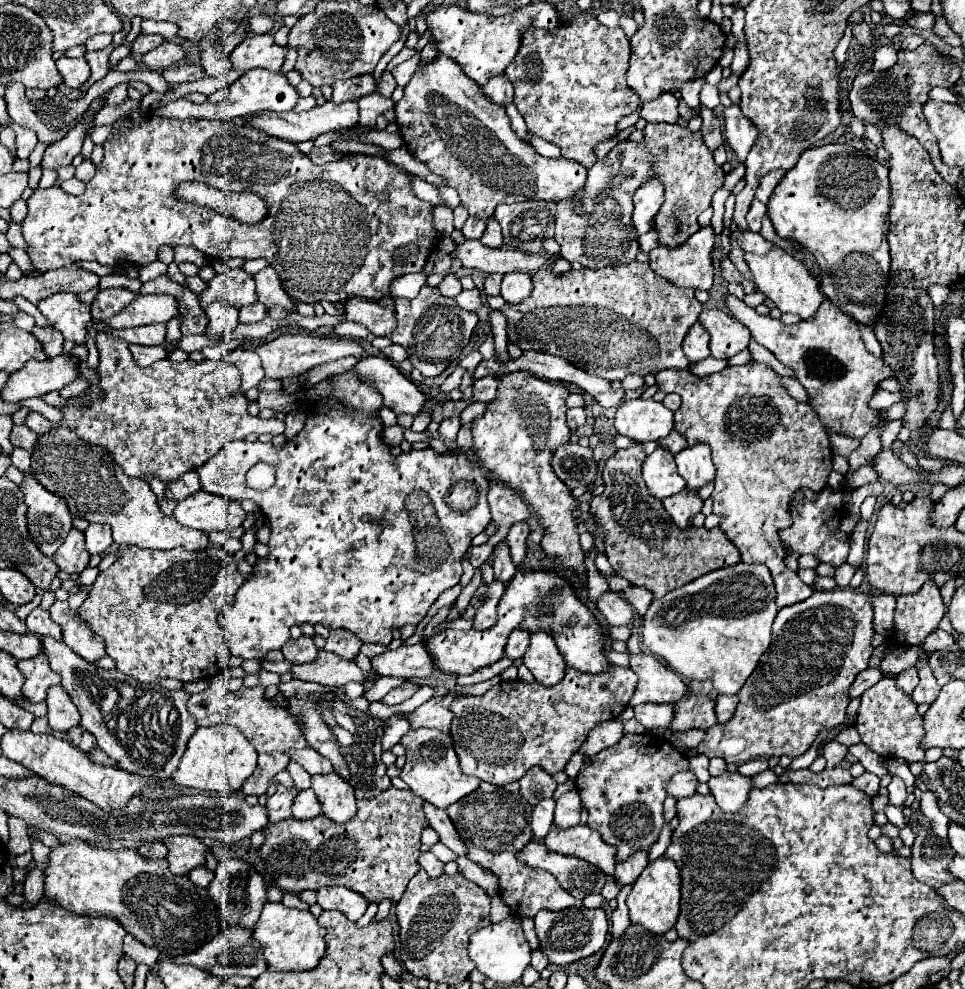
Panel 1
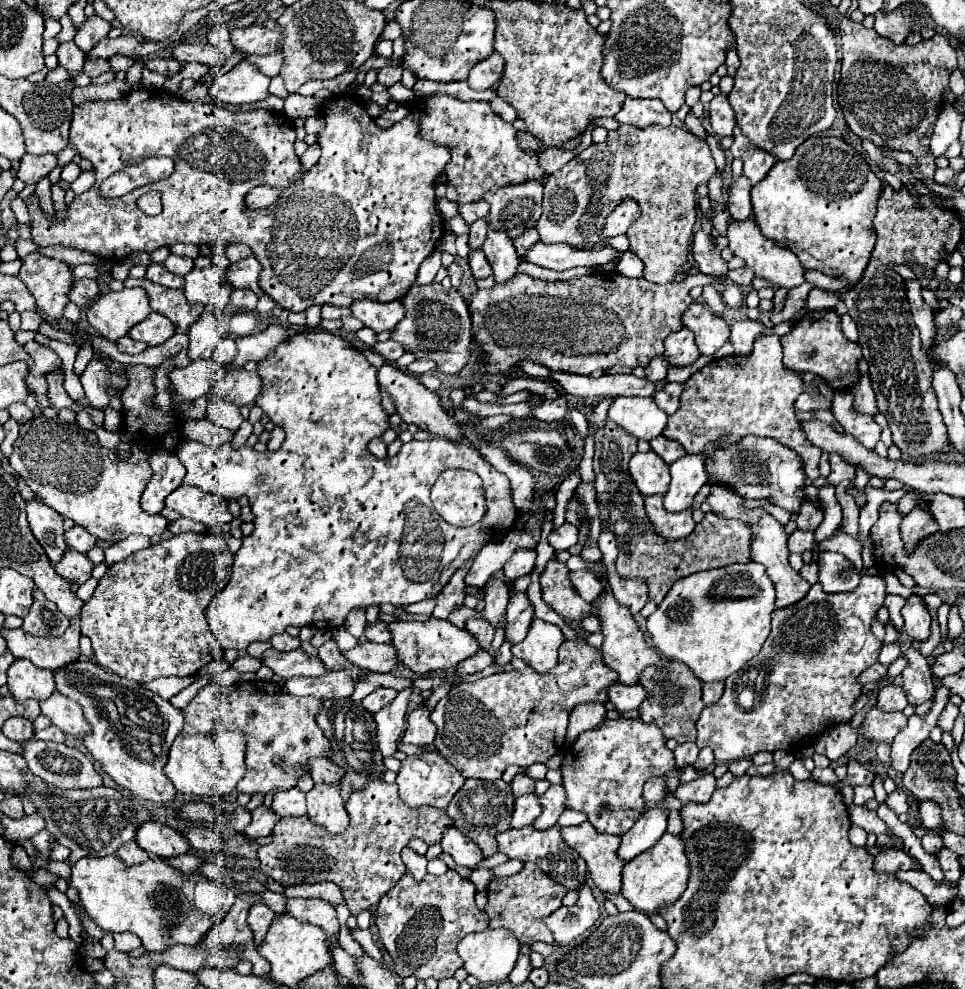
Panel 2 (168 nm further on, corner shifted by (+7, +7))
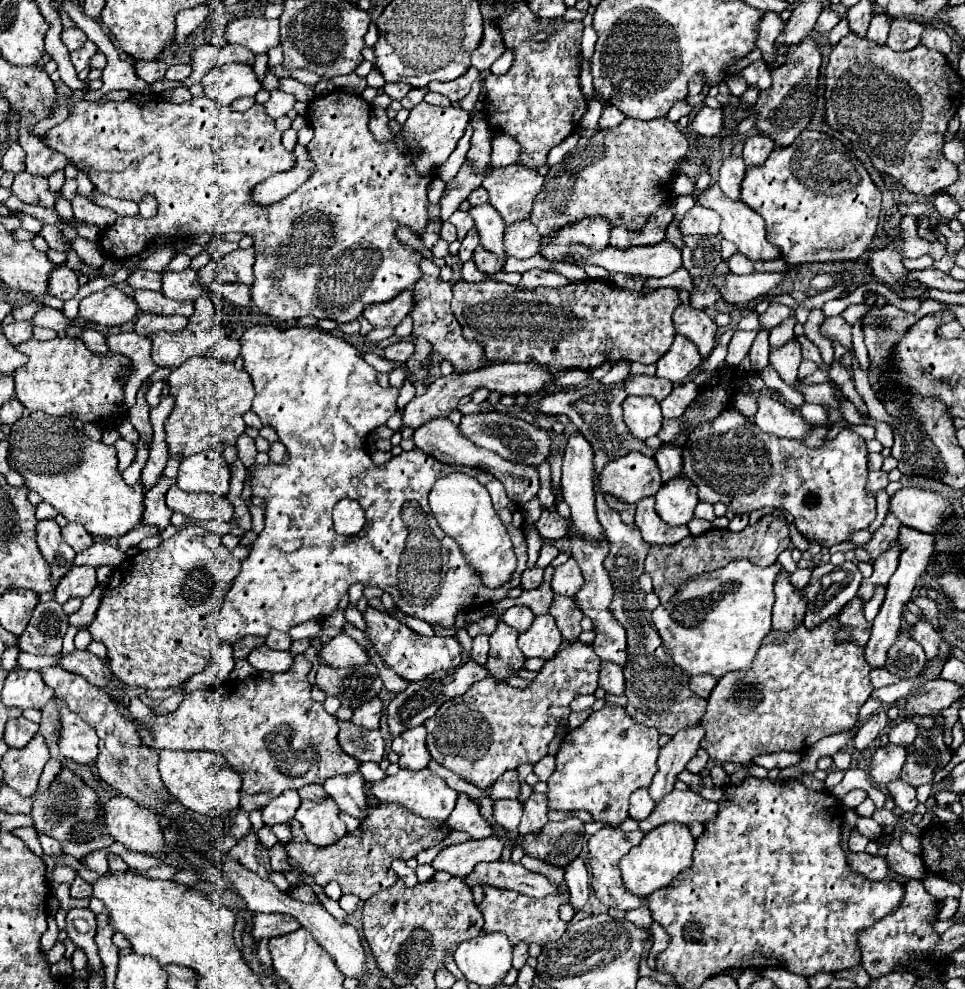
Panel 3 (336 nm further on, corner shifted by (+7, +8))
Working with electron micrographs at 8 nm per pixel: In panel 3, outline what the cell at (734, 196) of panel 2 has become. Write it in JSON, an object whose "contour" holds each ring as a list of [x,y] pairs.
{"contour":[[[728,156],[720,168],[718,186],[730,200],[740,200],[740,184],[746,176],[746,164],[742,156]]]}

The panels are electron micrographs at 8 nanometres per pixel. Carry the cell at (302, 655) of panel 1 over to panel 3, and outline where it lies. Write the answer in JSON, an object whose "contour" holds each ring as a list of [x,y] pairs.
{"contour":[[[270,632],[266,638],[266,646],[274,648],[274,650],[290,650],[292,638],[290,638],[290,634],[284,634],[284,632]]]}

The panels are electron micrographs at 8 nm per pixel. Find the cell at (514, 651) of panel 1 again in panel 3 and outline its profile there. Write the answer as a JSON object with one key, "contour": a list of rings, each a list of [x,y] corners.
{"contour":[[[512,606],[502,614],[502,620],[508,626],[516,628],[518,632],[526,632],[530,628],[532,620],[534,620],[534,614],[532,614],[532,610],[528,606]]]}

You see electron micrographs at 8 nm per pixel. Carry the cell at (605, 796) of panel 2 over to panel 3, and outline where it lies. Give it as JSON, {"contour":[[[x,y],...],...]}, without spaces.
{"contour":[[[606,704],[576,730],[568,732],[556,754],[556,770],[548,778],[550,810],[586,810],[596,822],[618,828],[628,818],[630,796],[636,788],[648,788],[656,774],[658,730],[638,724],[620,706]]]}

